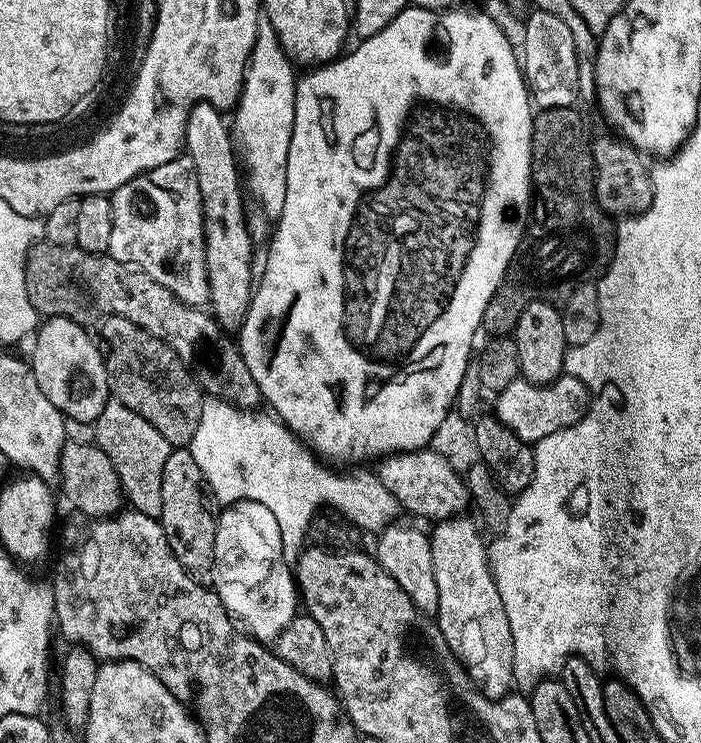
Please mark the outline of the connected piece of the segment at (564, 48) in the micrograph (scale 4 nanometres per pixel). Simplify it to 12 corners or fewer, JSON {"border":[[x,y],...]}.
{"border":[[536,8],[522,67],[537,109],[577,103],[570,26]]}

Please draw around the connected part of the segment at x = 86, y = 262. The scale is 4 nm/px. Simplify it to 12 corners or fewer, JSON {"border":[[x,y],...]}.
{"border":[[28,251],[41,317],[121,316],[166,342],[209,397],[256,410],[237,341],[139,267]]}

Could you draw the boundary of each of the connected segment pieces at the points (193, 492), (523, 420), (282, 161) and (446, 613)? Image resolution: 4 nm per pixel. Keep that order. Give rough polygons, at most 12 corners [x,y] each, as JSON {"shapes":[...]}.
{"shapes":[[[187,447],[162,470],[158,519],[174,558],[211,577],[218,516]],[[578,378],[552,384],[516,379],[495,400],[501,420],[525,444],[588,410]],[[272,25],[248,59],[234,136],[279,217],[298,79]],[[477,521],[430,532],[434,619],[491,700],[514,688],[514,638]]]}

